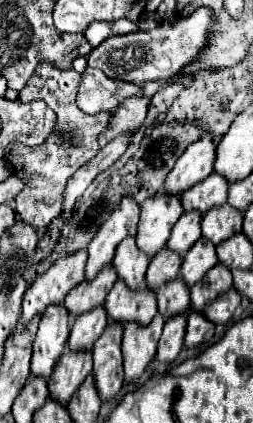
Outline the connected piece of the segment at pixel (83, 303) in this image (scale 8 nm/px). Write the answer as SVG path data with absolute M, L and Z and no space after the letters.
M109 265L91 283L83 281L73 291L69 291L63 305L67 307L69 315L73 315L73 317L83 315L95 307L101 307L115 281L117 281L117 273L115 273L113 265Z

